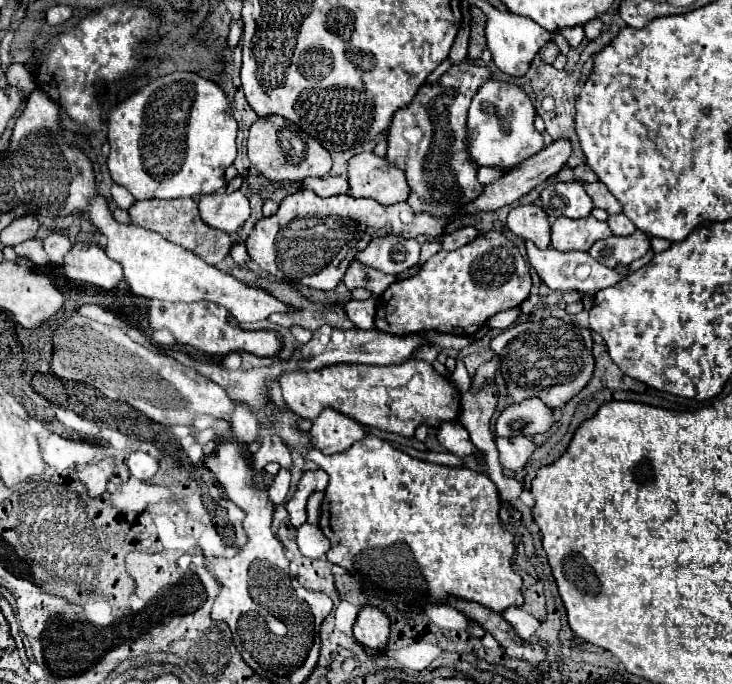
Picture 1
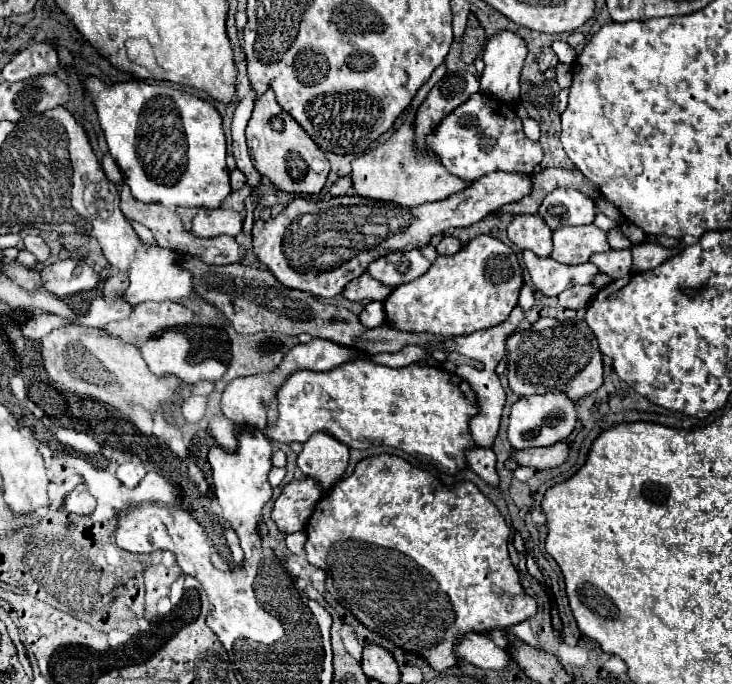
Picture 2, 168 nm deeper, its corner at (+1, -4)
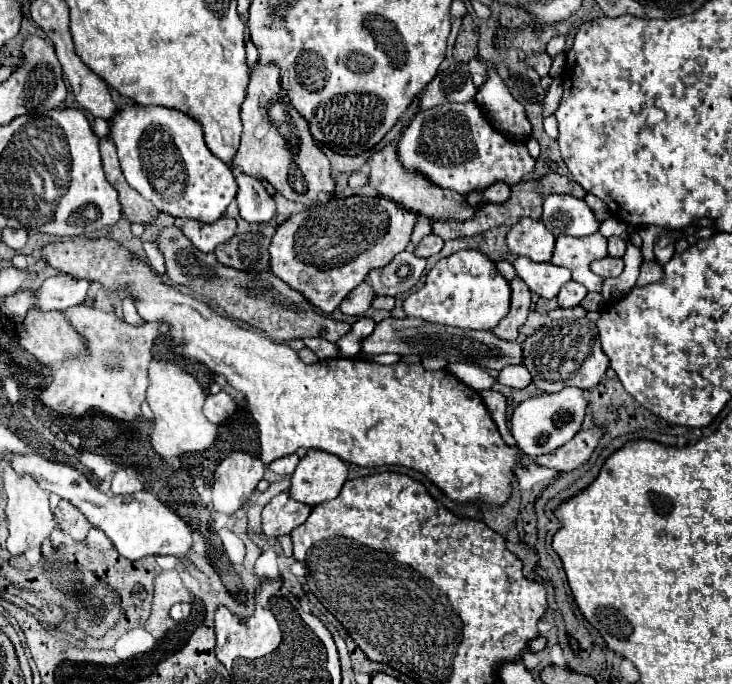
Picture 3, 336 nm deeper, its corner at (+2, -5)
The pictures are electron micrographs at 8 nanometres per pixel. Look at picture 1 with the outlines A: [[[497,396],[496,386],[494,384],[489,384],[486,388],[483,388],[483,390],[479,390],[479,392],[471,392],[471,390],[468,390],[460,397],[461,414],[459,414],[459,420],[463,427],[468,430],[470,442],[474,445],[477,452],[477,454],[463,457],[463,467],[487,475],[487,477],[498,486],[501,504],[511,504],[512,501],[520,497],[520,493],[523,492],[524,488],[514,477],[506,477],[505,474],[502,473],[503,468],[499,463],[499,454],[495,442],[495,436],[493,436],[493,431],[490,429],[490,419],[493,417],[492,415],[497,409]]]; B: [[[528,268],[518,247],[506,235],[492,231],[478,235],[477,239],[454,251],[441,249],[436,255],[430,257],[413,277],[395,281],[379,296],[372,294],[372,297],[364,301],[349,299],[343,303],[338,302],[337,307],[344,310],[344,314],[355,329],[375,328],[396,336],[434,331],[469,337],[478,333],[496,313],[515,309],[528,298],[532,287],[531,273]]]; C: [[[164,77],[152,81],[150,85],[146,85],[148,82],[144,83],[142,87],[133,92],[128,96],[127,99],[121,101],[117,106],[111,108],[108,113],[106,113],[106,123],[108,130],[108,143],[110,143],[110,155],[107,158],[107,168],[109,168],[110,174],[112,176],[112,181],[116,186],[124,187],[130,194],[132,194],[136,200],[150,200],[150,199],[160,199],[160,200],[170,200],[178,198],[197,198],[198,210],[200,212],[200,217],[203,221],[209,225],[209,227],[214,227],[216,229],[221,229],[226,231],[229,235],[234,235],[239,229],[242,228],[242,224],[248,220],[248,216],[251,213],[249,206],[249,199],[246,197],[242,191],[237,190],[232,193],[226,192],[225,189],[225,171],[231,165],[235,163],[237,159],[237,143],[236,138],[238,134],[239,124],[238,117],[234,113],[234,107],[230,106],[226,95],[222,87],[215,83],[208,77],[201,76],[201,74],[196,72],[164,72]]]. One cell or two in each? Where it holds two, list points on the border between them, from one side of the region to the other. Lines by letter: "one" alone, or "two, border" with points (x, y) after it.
A: one
B: two, border (378, 296), (374, 307), (373, 325), (375, 327)
C: two, border (223, 190), (201, 194), (197, 198)

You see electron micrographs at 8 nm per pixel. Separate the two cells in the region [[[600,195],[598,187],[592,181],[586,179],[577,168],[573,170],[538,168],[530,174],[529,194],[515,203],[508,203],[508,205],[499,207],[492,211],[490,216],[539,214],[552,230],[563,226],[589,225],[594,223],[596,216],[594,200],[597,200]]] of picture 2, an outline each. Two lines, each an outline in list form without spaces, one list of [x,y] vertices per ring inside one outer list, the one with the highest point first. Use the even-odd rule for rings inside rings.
[[[538,168],[530,174],[529,194],[515,203],[508,203],[508,205],[499,207],[492,211],[490,216],[538,214],[543,199],[558,187],[572,188],[592,200],[597,200],[601,195],[598,187],[592,181],[586,179],[577,168],[573,170]]]
[[[558,187],[543,199],[538,214],[552,230],[563,226],[594,223],[594,200],[572,188]]]

